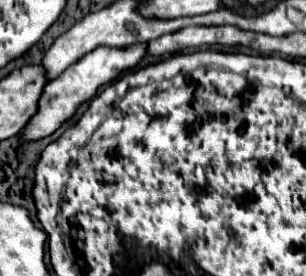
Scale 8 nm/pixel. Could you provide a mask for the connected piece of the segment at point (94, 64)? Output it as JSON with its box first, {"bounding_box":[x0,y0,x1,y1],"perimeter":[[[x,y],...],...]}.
{"bounding_box":[20,45,146,143],"perimeter":[[[146,45],[130,47],[130,51],[98,49],[98,51],[92,51],[90,55],[84,55],[82,63],[78,63],[78,67],[70,67],[70,71],[66,71],[66,75],[62,75],[62,79],[54,79],[54,83],[46,83],[42,97],[38,101],[38,111],[30,117],[30,121],[20,131],[20,143],[40,141],[40,139],[56,133],[66,121],[70,121],[76,115],[78,107],[84,101],[94,99],[94,95],[98,93],[98,89],[102,85],[108,85],[108,83],[116,81],[124,71],[134,69],[144,55],[146,55]]]}

